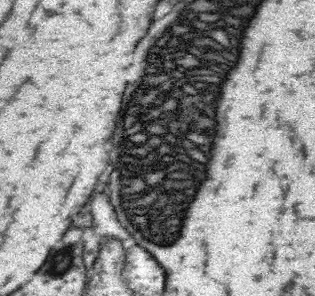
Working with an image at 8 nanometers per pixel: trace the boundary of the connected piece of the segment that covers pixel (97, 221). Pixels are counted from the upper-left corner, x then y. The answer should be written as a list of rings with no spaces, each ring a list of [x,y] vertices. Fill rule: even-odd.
[[[98,194],[90,202],[93,216],[91,225],[83,229],[83,263],[92,277],[91,270],[98,256],[102,241],[107,238],[118,239],[126,244],[134,243],[131,234],[120,224],[117,214],[106,198],[106,194]]]

